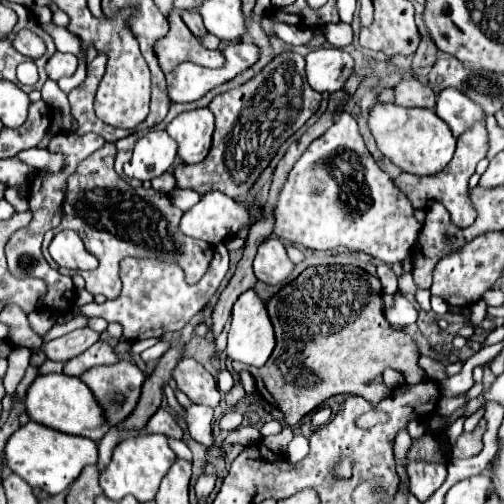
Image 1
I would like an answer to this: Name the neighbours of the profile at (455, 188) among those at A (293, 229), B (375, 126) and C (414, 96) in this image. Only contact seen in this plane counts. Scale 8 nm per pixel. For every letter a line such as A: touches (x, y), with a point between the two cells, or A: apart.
A: touches (403, 195)
B: touches (436, 171)
C: apart

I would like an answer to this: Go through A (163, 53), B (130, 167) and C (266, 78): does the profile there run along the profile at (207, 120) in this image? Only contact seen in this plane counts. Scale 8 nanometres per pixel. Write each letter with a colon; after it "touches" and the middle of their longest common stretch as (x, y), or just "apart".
A: apart
B: touches (173, 139)
C: touches (211, 142)

